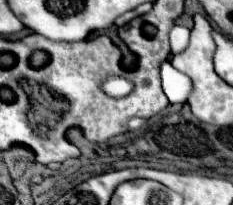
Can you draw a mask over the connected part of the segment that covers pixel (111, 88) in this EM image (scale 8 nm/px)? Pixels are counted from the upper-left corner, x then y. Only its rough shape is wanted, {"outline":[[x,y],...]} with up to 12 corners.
{"outline":[[110,77],[102,85],[110,97],[124,97],[132,83],[122,77]]}

